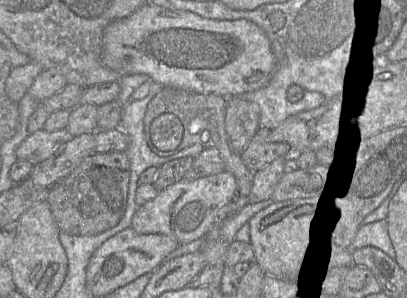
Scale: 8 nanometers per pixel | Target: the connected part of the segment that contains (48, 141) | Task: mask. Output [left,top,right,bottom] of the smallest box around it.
[16,128,73,166]

